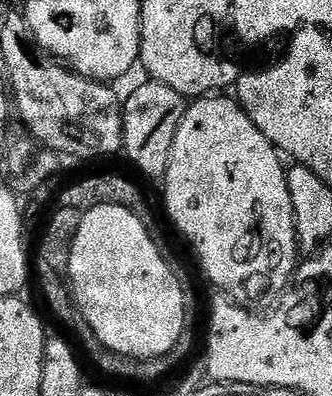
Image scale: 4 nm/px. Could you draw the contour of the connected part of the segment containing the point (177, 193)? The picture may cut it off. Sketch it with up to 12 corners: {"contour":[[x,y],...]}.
{"contour":[[198,98],[166,212],[233,303],[300,263],[287,165],[241,104]]}

